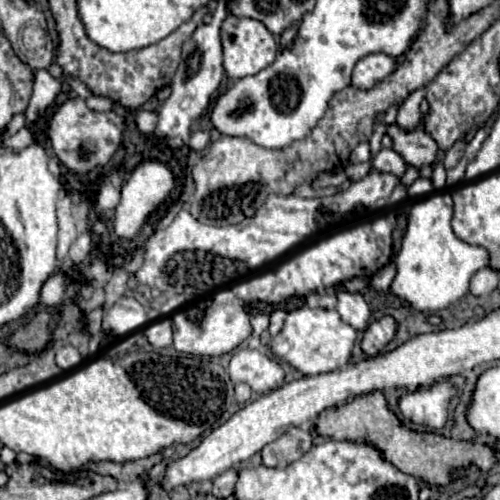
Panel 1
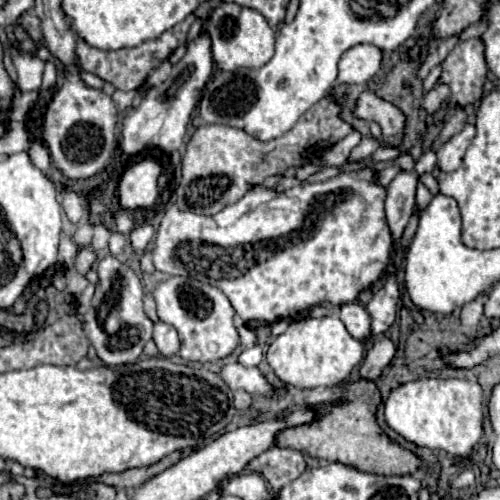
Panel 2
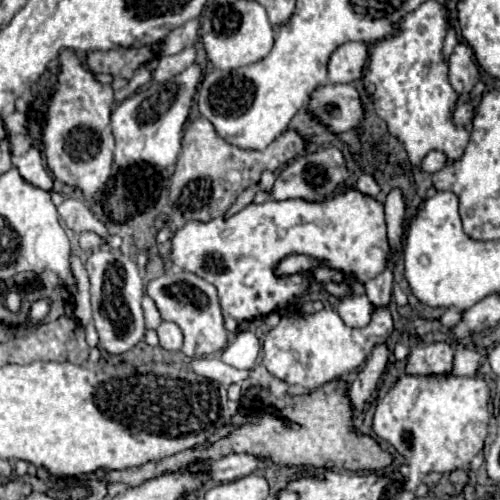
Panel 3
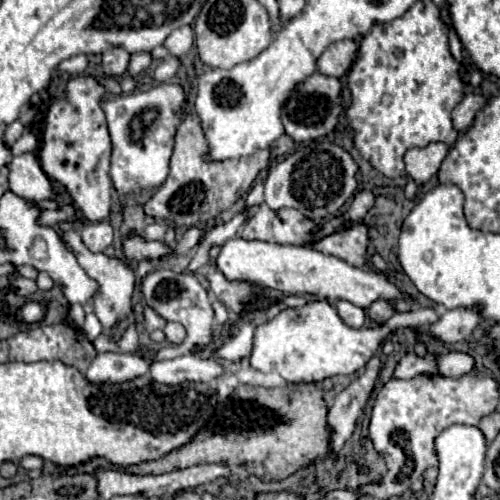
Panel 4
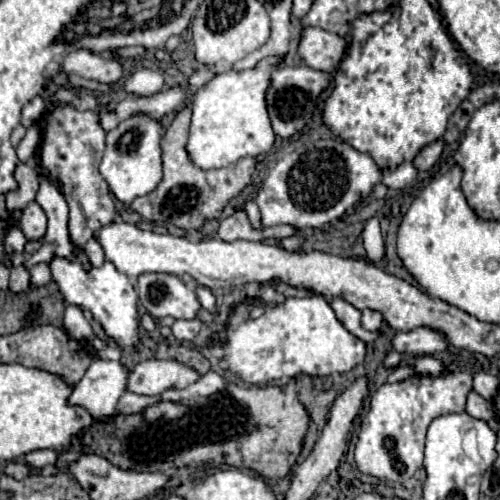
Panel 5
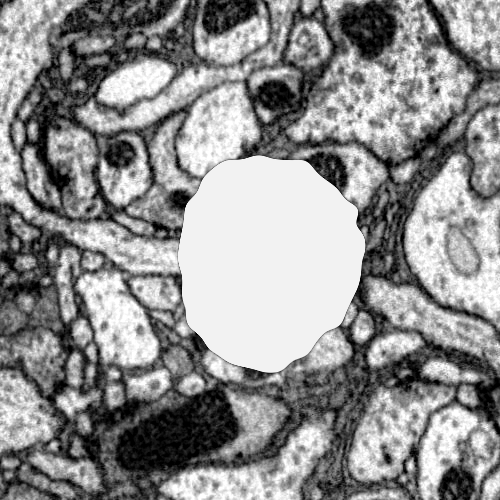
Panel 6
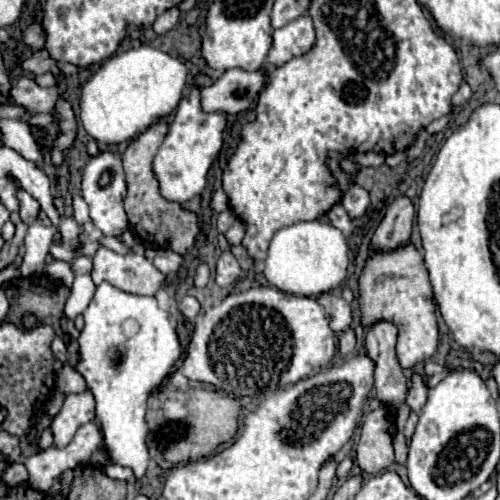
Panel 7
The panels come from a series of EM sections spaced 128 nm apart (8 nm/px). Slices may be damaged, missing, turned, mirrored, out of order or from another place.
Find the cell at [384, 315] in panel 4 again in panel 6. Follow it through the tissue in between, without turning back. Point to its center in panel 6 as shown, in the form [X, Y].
[362, 332]

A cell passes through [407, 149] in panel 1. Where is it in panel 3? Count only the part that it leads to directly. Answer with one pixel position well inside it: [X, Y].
[340, 107]

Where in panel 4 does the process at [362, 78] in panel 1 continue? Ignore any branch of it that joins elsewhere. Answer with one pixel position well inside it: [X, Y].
[337, 61]

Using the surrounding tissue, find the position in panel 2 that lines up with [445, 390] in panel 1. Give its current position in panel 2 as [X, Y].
[447, 395]

